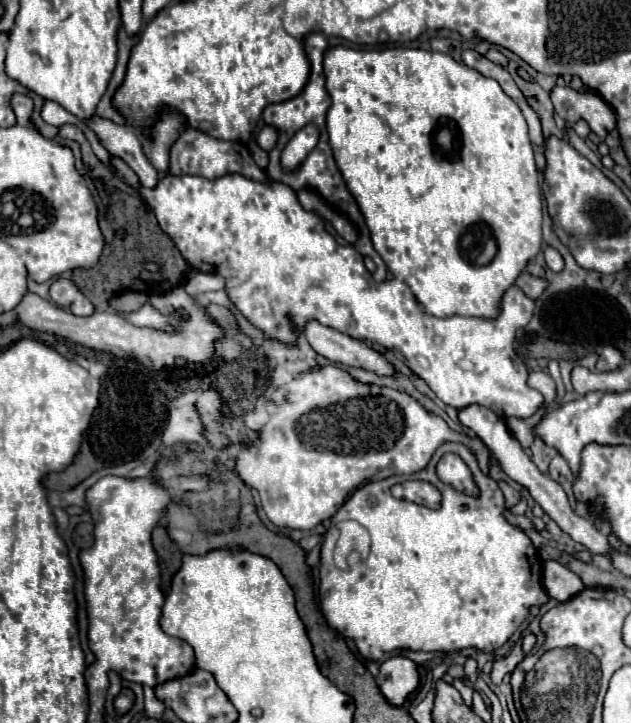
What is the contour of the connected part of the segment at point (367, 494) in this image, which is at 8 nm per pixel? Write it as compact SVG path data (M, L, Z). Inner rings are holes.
M442 444L428 468L410 476L390 476L380 482L368 482L358 488L332 518L332 526L326 532L322 544L322 564L320 564L320 604L330 628L342 636L354 638L360 654L368 660L382 660L386 652L396 648L410 648L422 652L456 652L464 648L476 648L482 652L492 652L500 648L528 618L532 606L542 606L550 598L542 586L542 560L536 552L532 540L514 524L504 518L504 496L498 484L478 470L476 458L464 444ZM452 452L460 456L472 472L472 478L480 490L478 496L468 496L436 478L434 466L446 454ZM406 480L424 480L434 484L442 494L440 510L428 510L408 500L398 500L390 494L392 484ZM356 520L362 524L372 538L372 552L366 562L350 558L350 568L340 570L334 566L334 548L340 536L338 522Z

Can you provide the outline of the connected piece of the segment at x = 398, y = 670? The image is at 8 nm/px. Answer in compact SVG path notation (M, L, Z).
M392 656L380 664L380 674L376 678L382 694L392 704L404 704L404 700L418 686L418 670L410 658Z

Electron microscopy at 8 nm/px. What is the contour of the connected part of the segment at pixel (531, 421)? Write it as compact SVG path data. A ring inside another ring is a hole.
M538 410L534 416L530 418L506 418L506 426L512 432L512 436L524 446L530 448L534 442L534 428L536 424L542 420L544 410Z

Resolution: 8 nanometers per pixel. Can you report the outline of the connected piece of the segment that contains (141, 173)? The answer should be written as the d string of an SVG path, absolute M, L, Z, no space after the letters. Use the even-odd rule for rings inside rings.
M92 116L86 120L86 126L96 132L100 144L112 154L122 158L140 178L142 186L152 188L158 182L158 172L156 168L148 162L148 158L142 152L142 144L140 144L140 136L130 130L128 126L118 126L106 118L100 116Z

